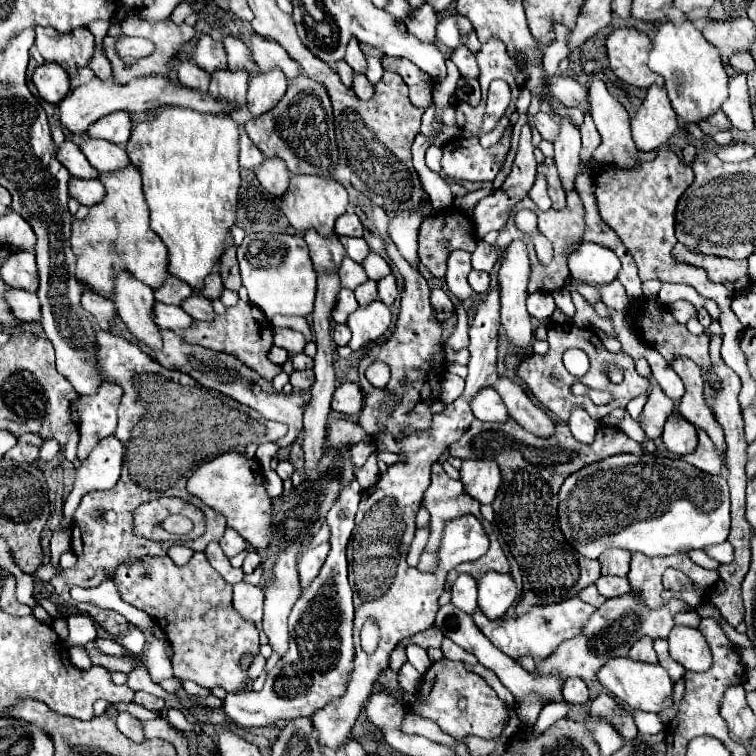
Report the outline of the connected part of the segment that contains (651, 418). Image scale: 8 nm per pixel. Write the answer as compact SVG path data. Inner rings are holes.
M657 383L649 387L649 399L639 415L639 423L649 439L657 439L663 433L663 425L667 417L673 413L673 401L661 391Z

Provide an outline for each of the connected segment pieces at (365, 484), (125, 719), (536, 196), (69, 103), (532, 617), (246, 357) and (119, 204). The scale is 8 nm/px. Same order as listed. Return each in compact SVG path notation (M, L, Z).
M377 451L371 453L371 457L367 459L367 463L357 471L357 481L361 485L361 489L369 489L377 483L379 479L379 469L377 469Z
M119 713L119 715L117 715L117 727L119 727L119 731L121 731L127 739L131 739L131 741L135 741L135 743L141 743L141 741L145 739L143 723L141 723L139 719L135 719L131 713Z
M537 175L537 181L535 181L533 189L529 191L529 197L533 199L533 203L535 203L541 211L551 209L551 199L549 199L549 195L547 195L547 181L545 181L541 175Z
M141 77L141 79L133 79L127 85L117 85L111 79L109 81L101 81L101 79L91 79L87 85L77 87L75 91L71 91L61 103L59 103L59 121L61 125L69 131L69 133L85 133L87 127L91 123L97 121L97 117L103 117L107 113L113 111L149 111L155 107L165 107L165 105L179 105L179 107L187 107L187 109L195 109L195 111L203 111L203 113L221 113L227 111L229 107L217 99L213 99L209 93L199 93L193 91L189 87L175 87L169 79L163 77Z
M571 597L567 601L561 601L557 605L545 605L545 607L533 607L529 613L521 617L509 617L509 619L499 619L499 621L489 621L479 609L475 611L473 619L475 625L483 631L483 635L505 655L509 657L521 657L521 655L531 655L535 659L545 659L551 655L563 641L577 637L583 629L583 625L589 621L589 617L595 613L595 607L583 603L579 597Z
M239 301L239 305L227 307L225 315L217 315L209 323L207 321L195 321L189 329L183 331L183 337L189 343L197 343L197 345L209 347L213 351L223 351L223 353L237 355L247 367L255 369L261 377L265 377L269 381L281 371L279 365L275 365L267 359L267 353L273 347L273 329L271 329L269 321L265 319L265 315L251 303Z
M135 165L117 173L99 175L105 185L105 201L91 207L83 221L73 219L71 247L77 255L77 271L81 283L89 285L91 291L109 299L115 289L115 277L121 271L131 273L135 279L151 287L153 291L163 287L167 281L167 247L157 233L149 227L149 209L141 189L141 175Z

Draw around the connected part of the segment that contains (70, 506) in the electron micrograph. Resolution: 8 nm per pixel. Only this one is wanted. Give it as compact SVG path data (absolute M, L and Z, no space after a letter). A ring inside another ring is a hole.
M113 435L101 439L97 447L89 453L89 457L83 461L81 469L77 471L75 487L63 505L61 525L71 527L71 517L85 493L95 489L111 489L119 481L121 465L123 465L123 443Z

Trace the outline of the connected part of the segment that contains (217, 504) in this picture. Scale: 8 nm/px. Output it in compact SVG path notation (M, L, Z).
M223 453L203 465L199 465L187 481L187 491L199 497L207 507L215 509L215 513L223 515L227 527L235 529L253 549L265 549L273 541L273 499L267 495L263 485L263 471L255 459L247 459L241 453Z

